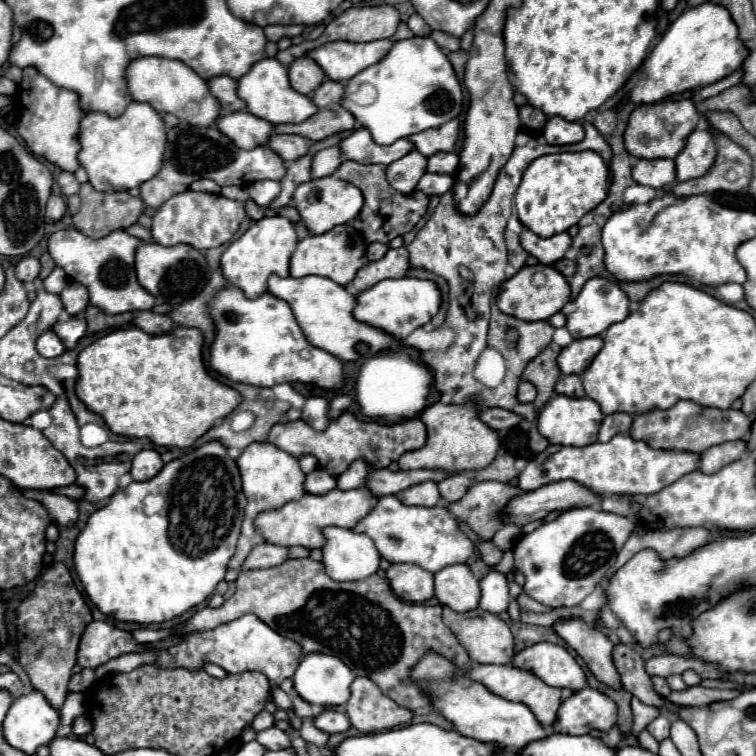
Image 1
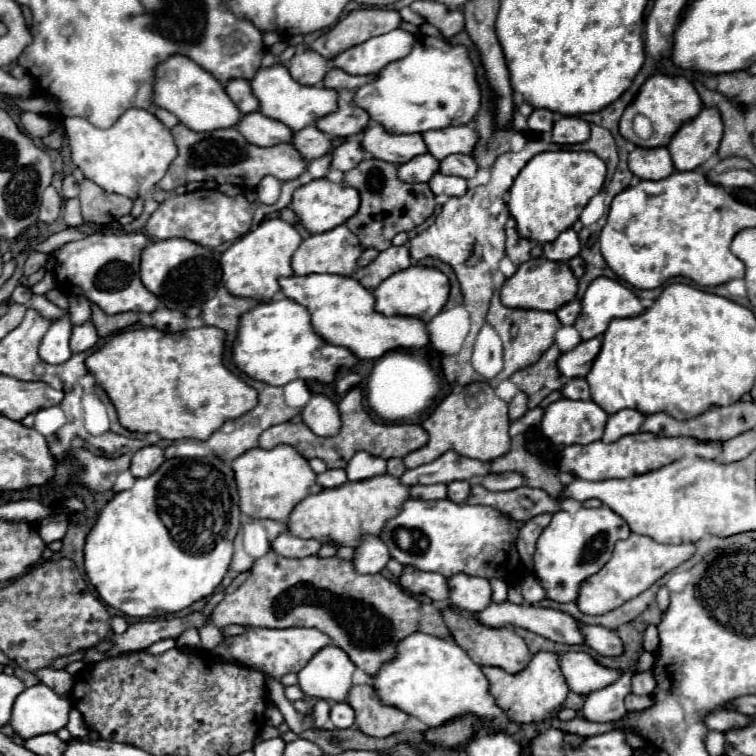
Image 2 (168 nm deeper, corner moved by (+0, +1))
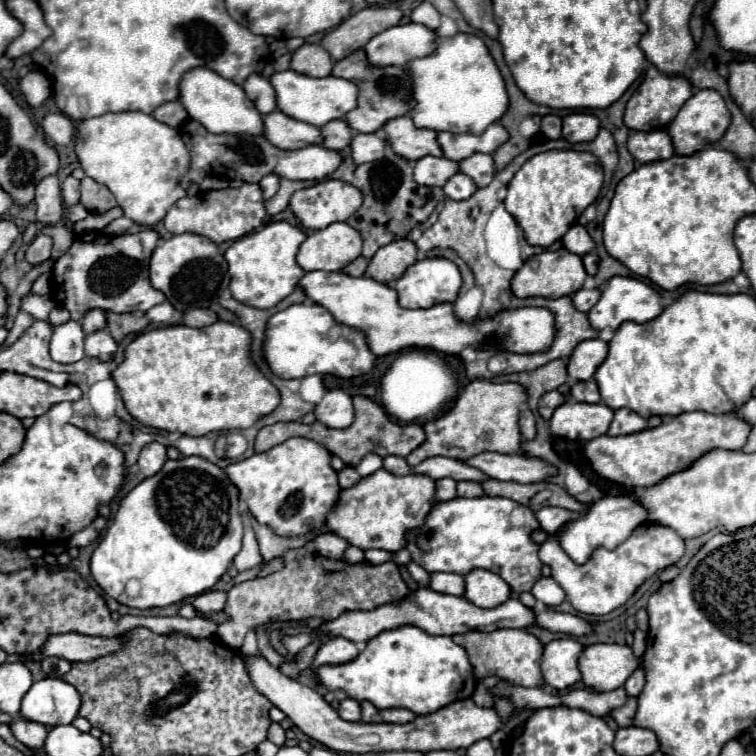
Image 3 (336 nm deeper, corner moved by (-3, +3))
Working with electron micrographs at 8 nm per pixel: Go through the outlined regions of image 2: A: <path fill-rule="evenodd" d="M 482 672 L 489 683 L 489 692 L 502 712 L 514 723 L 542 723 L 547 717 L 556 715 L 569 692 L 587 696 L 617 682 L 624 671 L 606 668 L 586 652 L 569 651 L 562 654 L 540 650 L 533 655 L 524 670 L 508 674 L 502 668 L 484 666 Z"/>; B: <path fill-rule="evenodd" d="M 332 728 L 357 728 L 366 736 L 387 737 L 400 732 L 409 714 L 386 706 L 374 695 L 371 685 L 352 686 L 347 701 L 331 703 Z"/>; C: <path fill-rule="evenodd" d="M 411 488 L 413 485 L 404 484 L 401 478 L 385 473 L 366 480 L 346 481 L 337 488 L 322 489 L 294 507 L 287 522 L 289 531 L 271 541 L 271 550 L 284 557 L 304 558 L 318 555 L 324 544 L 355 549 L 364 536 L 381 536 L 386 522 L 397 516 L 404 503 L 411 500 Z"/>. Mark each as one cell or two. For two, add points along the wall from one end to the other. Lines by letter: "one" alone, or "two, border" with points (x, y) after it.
A: two, border (561, 654), (559, 656), (559, 665), (570, 690)
B: two, border (347, 701), (354, 712), (354, 727)
C: two, border (288, 531), (296, 536), (317, 539), (322, 544)

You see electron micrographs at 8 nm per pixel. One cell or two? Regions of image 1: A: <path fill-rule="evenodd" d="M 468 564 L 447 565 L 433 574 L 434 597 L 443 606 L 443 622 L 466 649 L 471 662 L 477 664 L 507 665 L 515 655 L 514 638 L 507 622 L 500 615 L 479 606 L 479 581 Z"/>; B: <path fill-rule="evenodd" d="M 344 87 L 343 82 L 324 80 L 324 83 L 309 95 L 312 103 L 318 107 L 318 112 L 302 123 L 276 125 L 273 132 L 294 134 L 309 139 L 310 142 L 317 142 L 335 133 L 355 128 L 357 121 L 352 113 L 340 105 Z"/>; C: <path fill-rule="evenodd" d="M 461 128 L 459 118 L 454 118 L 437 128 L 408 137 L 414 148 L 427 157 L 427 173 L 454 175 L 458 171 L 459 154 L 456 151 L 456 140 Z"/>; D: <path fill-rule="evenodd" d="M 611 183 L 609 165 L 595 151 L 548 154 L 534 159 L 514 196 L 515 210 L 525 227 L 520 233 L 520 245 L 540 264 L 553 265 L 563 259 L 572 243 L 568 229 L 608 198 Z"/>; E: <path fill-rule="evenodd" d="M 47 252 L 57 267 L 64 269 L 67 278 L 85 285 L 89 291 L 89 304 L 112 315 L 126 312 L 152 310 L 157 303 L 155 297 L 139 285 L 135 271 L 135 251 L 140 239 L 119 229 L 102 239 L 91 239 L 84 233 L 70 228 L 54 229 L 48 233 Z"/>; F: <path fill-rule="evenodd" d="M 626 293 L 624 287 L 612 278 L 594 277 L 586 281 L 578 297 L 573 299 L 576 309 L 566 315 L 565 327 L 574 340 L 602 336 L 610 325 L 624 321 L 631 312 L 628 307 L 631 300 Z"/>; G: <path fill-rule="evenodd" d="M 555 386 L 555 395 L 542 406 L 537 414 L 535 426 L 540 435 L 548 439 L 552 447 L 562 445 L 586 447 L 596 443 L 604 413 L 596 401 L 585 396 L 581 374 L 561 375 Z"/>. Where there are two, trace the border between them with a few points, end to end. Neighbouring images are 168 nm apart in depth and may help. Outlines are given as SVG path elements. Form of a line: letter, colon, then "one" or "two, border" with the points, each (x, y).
A: two, border (443, 606), (449, 606), (458, 612), (478, 607)
B: one
C: two, border (455, 151), (434, 152), (427, 157)
D: two, border (525, 230), (531, 230), (542, 237), (558, 232), (566, 232)
E: one
F: one
G: two, border (555, 394), (560, 393), (577, 397), (585, 396)

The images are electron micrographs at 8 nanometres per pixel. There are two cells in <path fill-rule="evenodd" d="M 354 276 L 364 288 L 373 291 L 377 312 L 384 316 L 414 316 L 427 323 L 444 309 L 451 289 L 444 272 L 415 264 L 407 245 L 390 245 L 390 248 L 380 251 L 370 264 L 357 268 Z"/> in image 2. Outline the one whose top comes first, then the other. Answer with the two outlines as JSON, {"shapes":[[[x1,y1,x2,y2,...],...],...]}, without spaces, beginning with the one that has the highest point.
{"shapes":[[[390,245,390,248,380,251,370,264,357,268,354,276,364,288,374,291,386,278,393,276,400,270,405,270,413,264,415,263,411,259,407,245]],[[413,264,386,278,375,288,375,310,384,316,414,316,428,323,444,309,450,289,450,281,444,272,435,267]]]}

